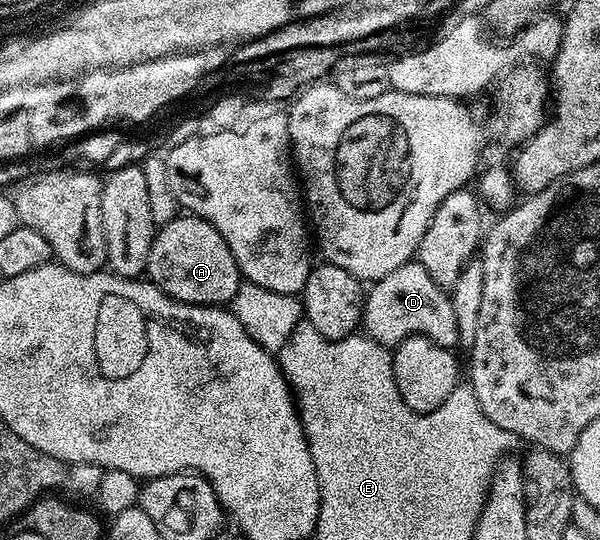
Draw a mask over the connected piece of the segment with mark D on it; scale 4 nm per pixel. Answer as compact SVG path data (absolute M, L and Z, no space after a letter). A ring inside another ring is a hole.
M404 263L399 269L376 280L370 287L373 288L370 291L368 288L363 299L363 331L378 345L393 349L413 335L421 335L438 343L440 347L451 349L458 344L459 334L452 298L437 287L435 281L431 281L427 269L423 269L421 263Z

